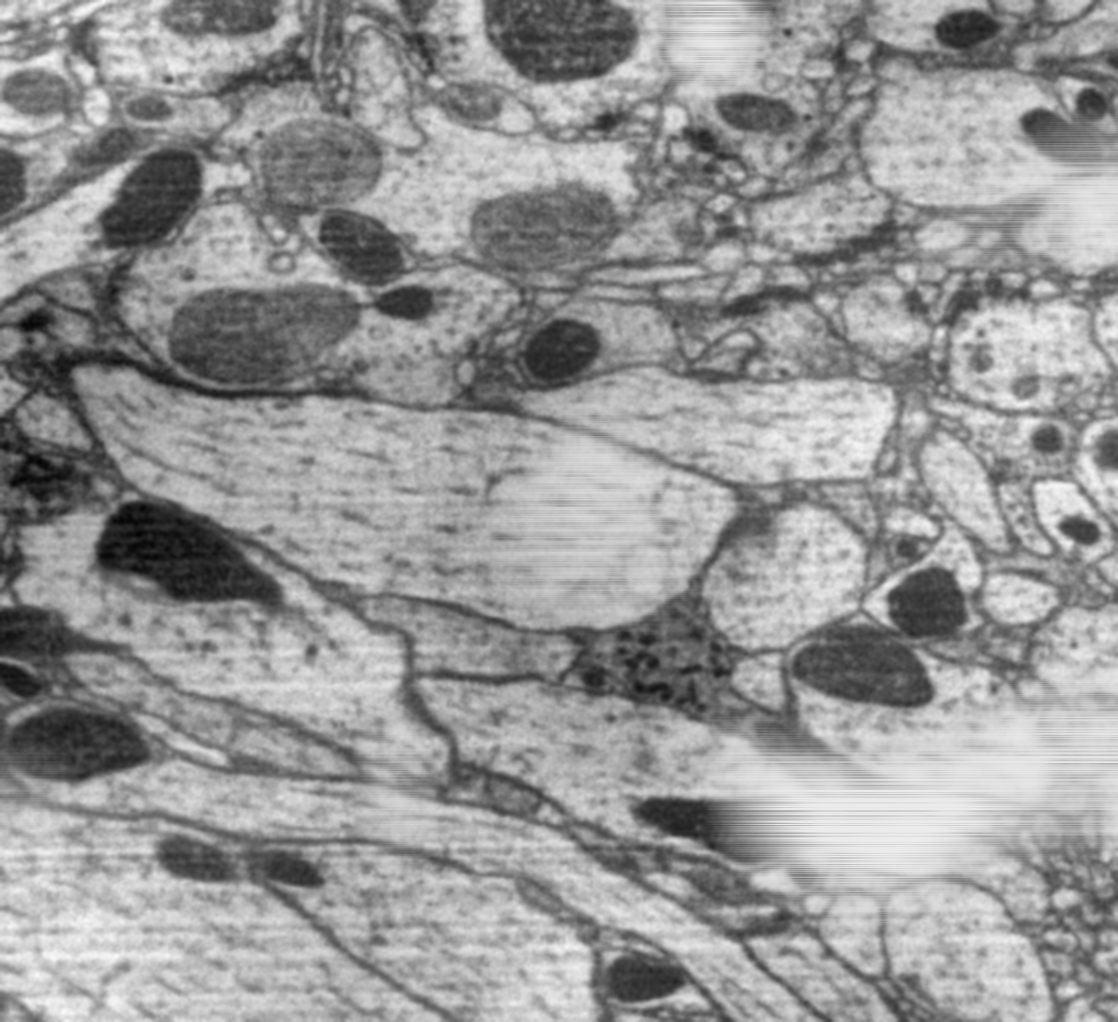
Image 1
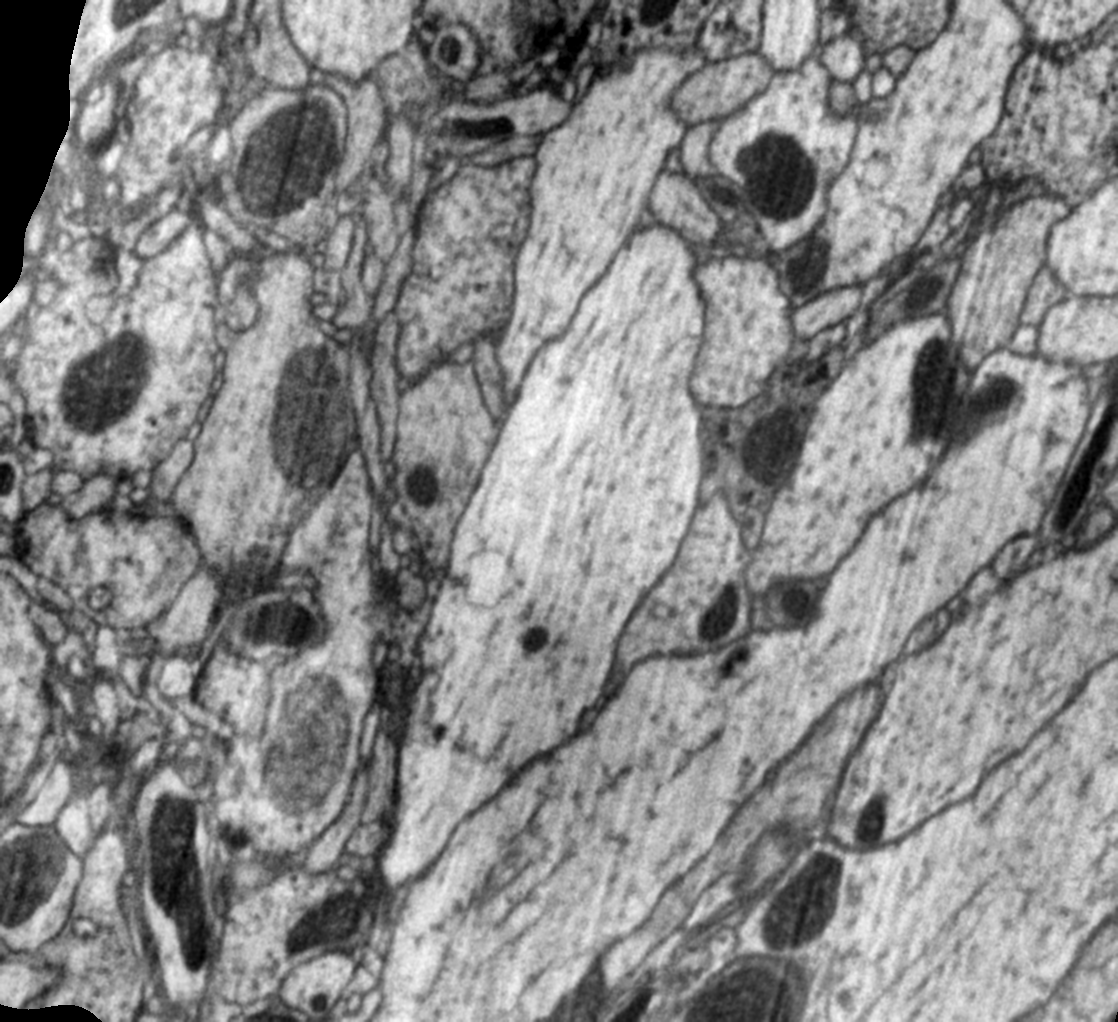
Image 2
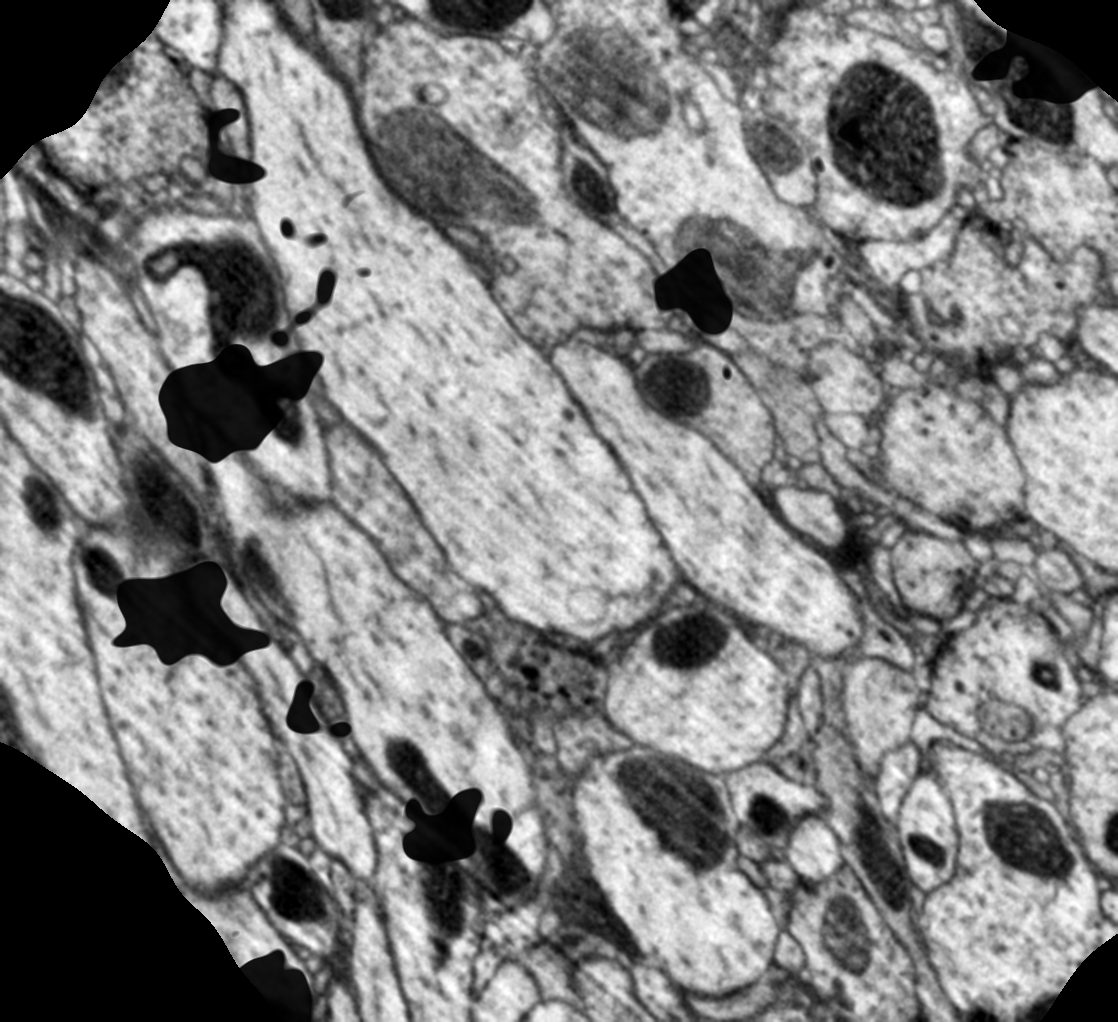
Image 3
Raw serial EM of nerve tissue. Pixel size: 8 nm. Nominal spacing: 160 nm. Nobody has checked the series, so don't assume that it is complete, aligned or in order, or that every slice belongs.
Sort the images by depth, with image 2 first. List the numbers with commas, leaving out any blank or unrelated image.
2, 1, 3

